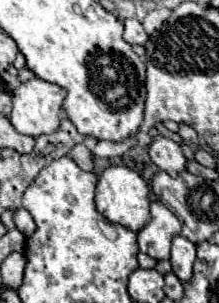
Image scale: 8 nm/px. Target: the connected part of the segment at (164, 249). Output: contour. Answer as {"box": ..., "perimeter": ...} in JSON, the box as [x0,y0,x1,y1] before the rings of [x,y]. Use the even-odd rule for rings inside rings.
{"box":[138,200,182,260],"perimeter":[[[160,200],[150,204],[150,222],[138,232],[140,252],[154,260],[166,260],[170,256],[170,242],[182,230],[182,222]]]}

